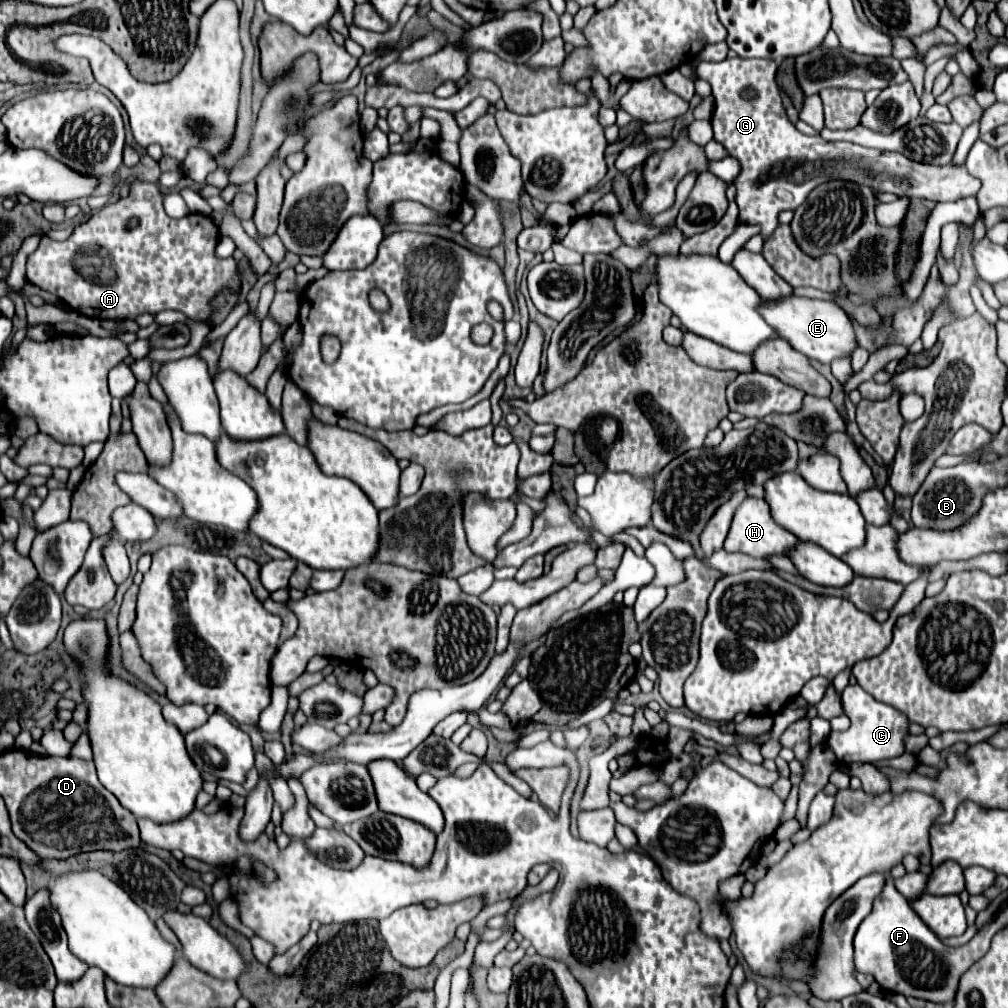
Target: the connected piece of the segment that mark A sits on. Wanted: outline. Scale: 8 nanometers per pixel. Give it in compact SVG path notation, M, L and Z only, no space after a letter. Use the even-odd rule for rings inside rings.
M136 180L126 198L96 210L68 240L56 242L50 236L42 236L36 252L28 256L26 278L30 284L56 294L70 310L96 320L136 320L144 312L156 314L168 308L180 310L192 320L206 320L206 316L214 312L212 300L218 292L240 292L242 286L236 260L216 256L218 238L218 226L210 216L192 212L184 218L170 218L162 206L162 190L156 184ZM132 216L138 216L140 226L128 230L126 220Z

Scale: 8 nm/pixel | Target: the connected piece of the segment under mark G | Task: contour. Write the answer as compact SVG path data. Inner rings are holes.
M726 58L722 62L700 62L698 76L712 86L712 94L716 98L716 108L712 114L712 128L714 138L730 152L730 156L738 158L742 164L740 176L734 180L736 186L736 204L740 208L740 220L748 224L762 224L762 236L768 238L774 228L778 226L778 212L782 210L796 210L816 188L826 180L848 180L860 186L872 186L876 192L892 192L896 196L910 196L910 198L926 198L932 202L954 202L966 196L974 196L980 190L980 180L966 172L966 166L946 164L946 166L932 166L922 164L906 158L904 154L884 152L876 148L866 148L852 142L826 142L820 136L806 136L796 130L796 126L788 120L786 108L780 98L780 88L776 84L776 70L778 64L774 60L744 60L744 58ZM744 88L756 88L758 98L756 104L744 102L740 92Z

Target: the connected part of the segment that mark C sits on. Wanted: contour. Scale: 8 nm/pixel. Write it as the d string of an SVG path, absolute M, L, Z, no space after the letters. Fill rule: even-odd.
M848 684L842 692L844 712L850 718L850 728L844 732L832 732L828 736L828 744L834 750L840 764L850 762L874 762L874 760L890 760L904 754L904 738L908 730L906 716L902 716L892 706L874 700L860 684Z

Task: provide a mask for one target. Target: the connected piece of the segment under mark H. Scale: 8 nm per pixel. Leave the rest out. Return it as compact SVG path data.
M748 496L734 512L734 520L730 524L730 532L728 532L724 548L726 548L726 552L744 552L754 558L764 558L766 554L784 554L796 542L798 542L798 538L792 532L788 532L786 528L778 526L772 520L770 508L762 498Z

